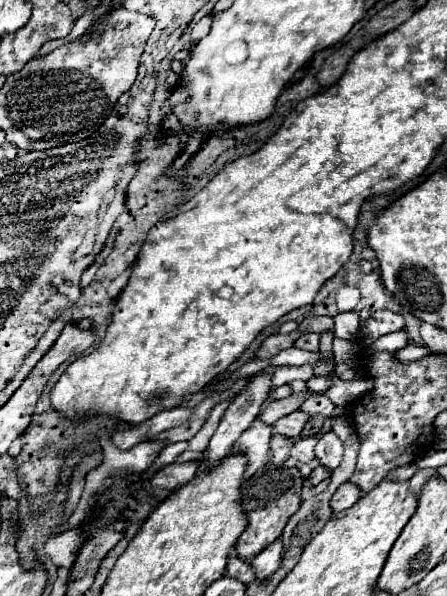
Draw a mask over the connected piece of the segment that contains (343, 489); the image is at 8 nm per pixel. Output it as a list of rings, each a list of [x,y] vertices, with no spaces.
[[[343,483],[337,491],[335,491],[335,495],[331,497],[331,509],[335,511],[335,513],[339,513],[339,511],[345,511],[345,509],[349,509],[351,505],[355,505],[357,501],[359,501],[359,497],[361,497],[361,491],[357,489],[357,487],[353,487],[353,483]]]

